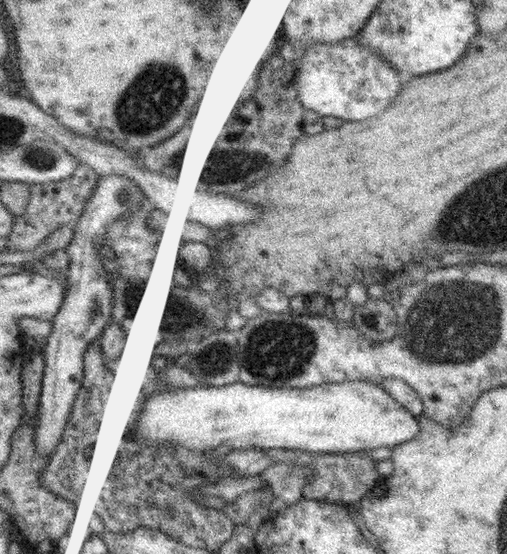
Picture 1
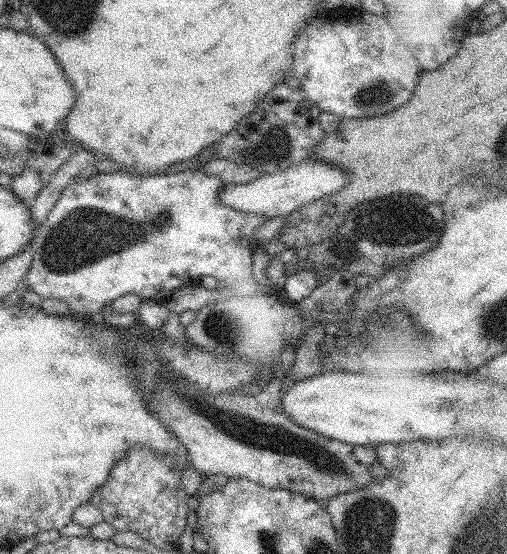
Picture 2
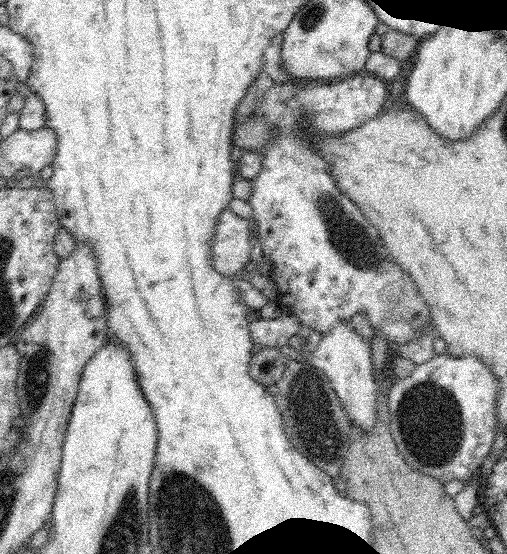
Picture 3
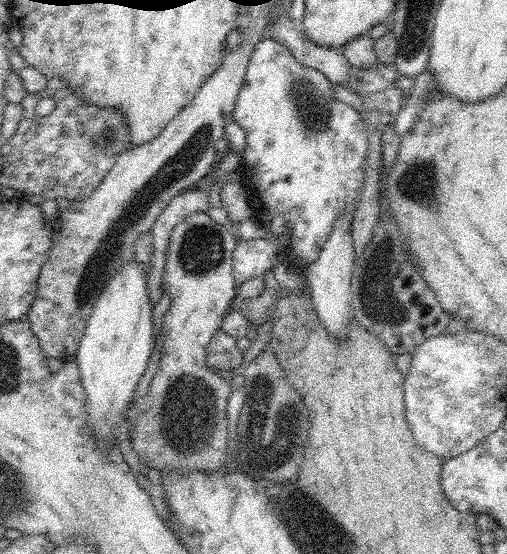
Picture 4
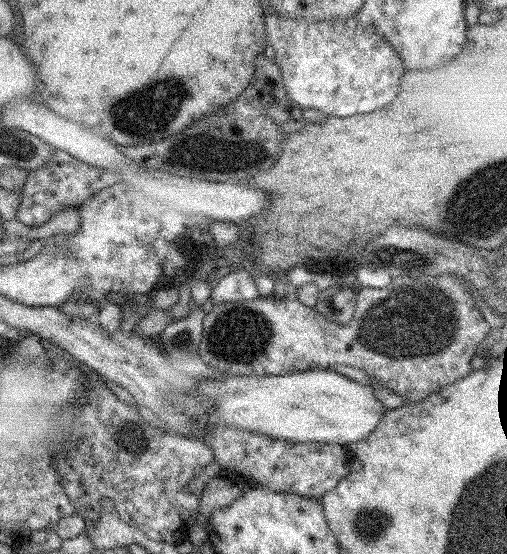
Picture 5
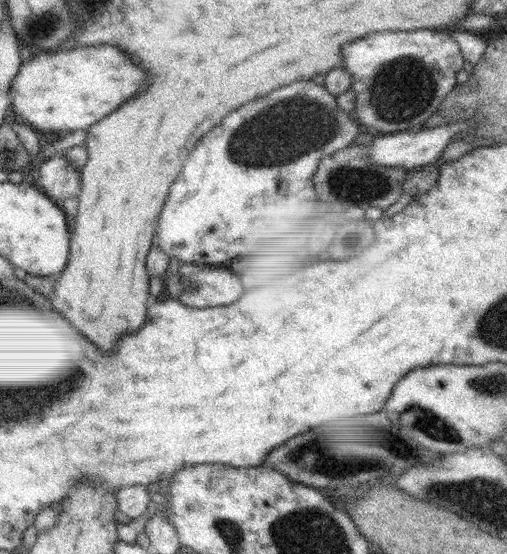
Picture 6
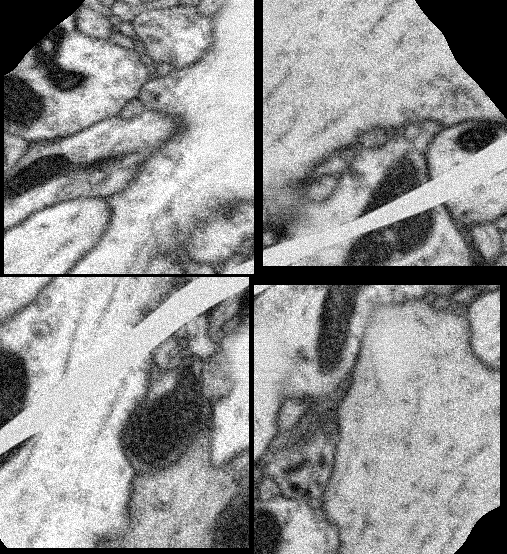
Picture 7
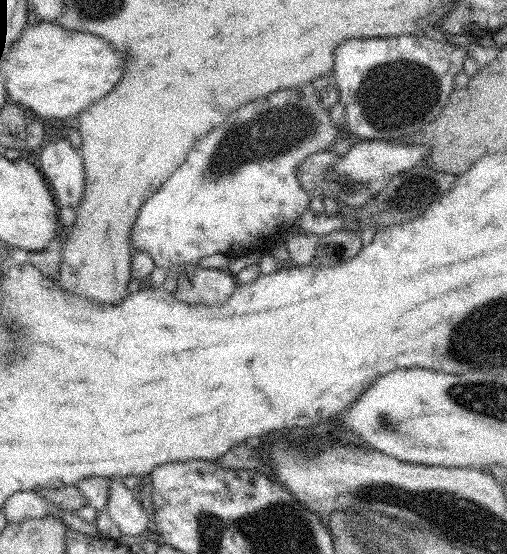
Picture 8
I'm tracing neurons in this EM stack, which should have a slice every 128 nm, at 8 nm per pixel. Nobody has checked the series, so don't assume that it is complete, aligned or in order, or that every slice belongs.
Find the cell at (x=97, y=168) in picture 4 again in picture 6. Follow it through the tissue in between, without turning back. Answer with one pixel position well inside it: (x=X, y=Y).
(x=164, y=542)

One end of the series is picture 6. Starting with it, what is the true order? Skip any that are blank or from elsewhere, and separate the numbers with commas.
6, 8, 3, 7, 2, 4, 5, 1

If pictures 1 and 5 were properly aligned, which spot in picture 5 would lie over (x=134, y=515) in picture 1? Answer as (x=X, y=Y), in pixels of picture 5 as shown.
(x=96, y=500)

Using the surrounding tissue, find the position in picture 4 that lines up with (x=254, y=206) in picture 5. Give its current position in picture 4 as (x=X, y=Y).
(x=324, y=285)

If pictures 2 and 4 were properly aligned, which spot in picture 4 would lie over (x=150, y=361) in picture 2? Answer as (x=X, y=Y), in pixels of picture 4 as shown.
(x=181, y=165)

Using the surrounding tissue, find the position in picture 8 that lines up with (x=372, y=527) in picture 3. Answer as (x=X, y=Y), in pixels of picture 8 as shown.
(x=494, y=152)

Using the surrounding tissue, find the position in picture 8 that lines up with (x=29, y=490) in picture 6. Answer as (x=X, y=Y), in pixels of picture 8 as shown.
(x=5, y=468)

